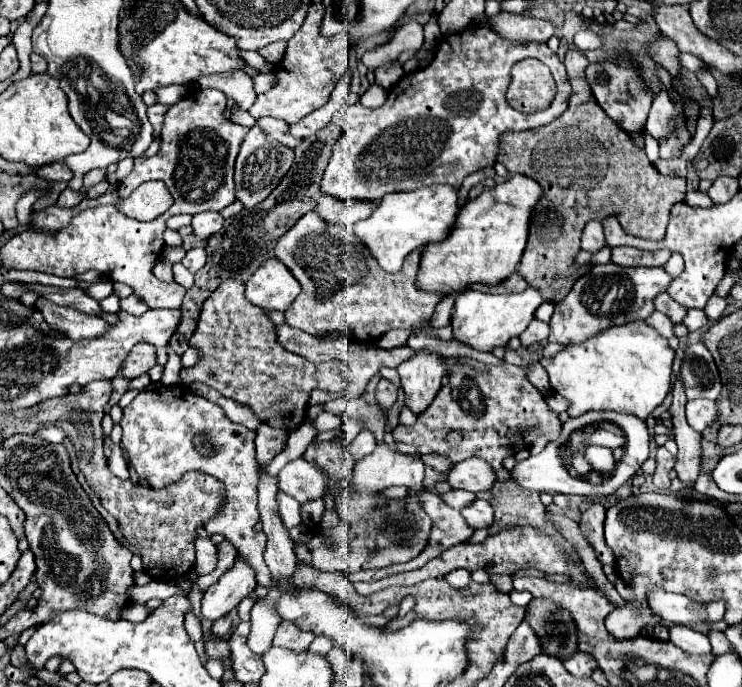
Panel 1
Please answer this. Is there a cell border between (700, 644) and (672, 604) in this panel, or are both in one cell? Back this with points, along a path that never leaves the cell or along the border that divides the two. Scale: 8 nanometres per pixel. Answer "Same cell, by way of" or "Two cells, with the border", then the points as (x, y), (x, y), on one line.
Two cells, with the border (668, 626), (670, 624), (681, 624), (700, 628)

